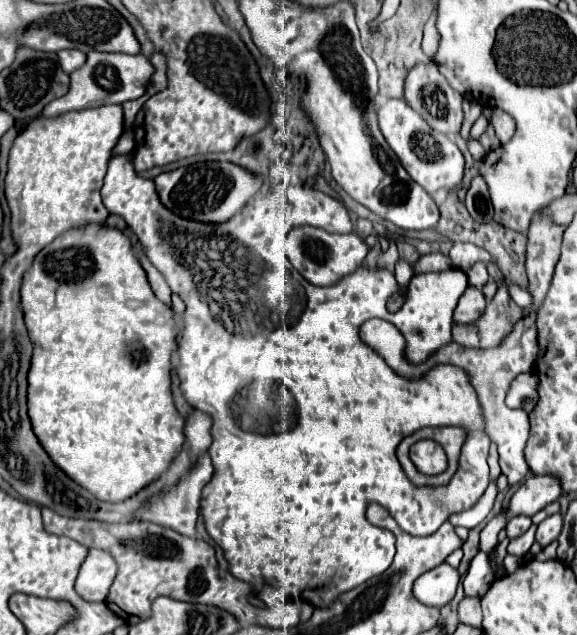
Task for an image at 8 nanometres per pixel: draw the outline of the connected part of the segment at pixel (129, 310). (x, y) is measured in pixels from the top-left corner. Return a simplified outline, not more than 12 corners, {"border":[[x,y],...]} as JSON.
{"border":[[86,226],[22,282],[44,450],[122,502],[180,454],[176,312]]}

